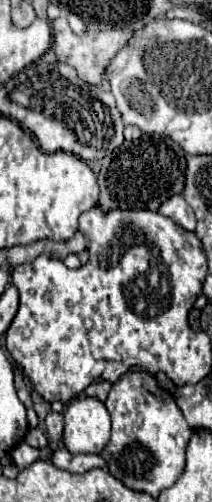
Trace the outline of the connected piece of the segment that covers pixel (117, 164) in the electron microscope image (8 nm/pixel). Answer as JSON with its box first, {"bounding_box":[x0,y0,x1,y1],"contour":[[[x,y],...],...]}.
{"bounding_box":[98,134,186,210],"contour":[[[142,134],[138,140],[124,142],[112,154],[106,154],[102,160],[102,168],[98,174],[100,184],[100,208],[108,210],[158,210],[164,200],[182,194],[186,180],[186,158],[180,144],[172,142],[168,136],[158,134]]]}

